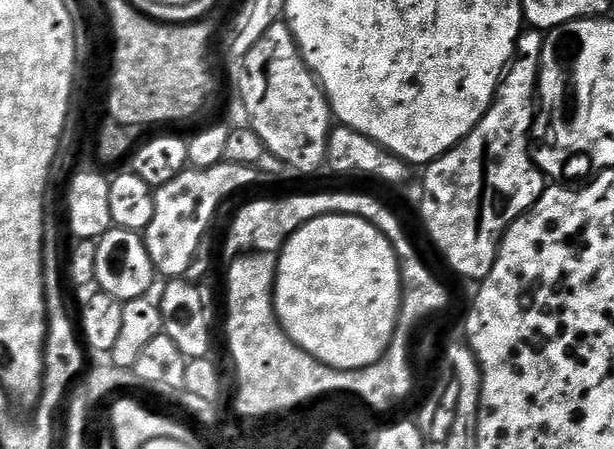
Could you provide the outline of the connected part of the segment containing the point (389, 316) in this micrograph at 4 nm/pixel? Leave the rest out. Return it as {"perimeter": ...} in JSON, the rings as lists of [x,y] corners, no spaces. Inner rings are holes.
{"perimeter":[[[344,213],[318,217],[305,223],[305,227],[301,227],[285,242],[277,254],[277,260],[279,266],[275,276],[275,315],[279,318],[279,326],[286,331],[293,343],[297,343],[297,347],[301,347],[313,359],[317,359],[331,369],[348,371],[358,371],[375,365],[387,354],[387,348],[391,346],[391,340],[395,338],[395,328],[399,325],[399,313],[403,309],[403,277],[399,273],[399,260],[394,247],[384,233],[377,231],[377,227],[373,227],[373,223]]]}

